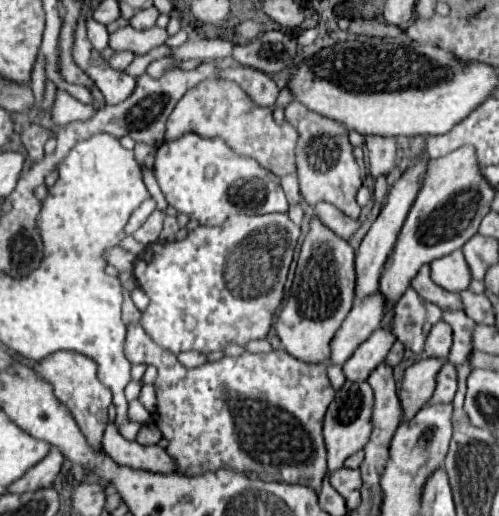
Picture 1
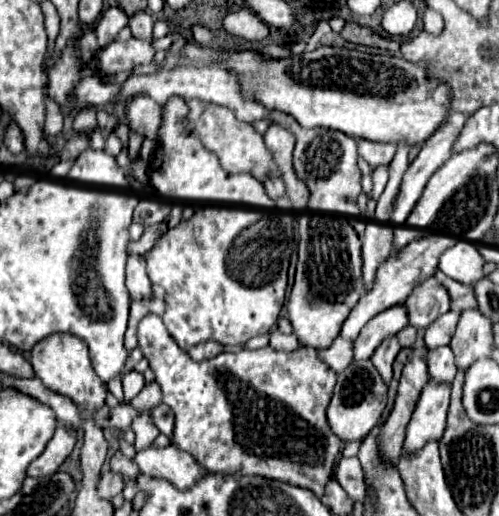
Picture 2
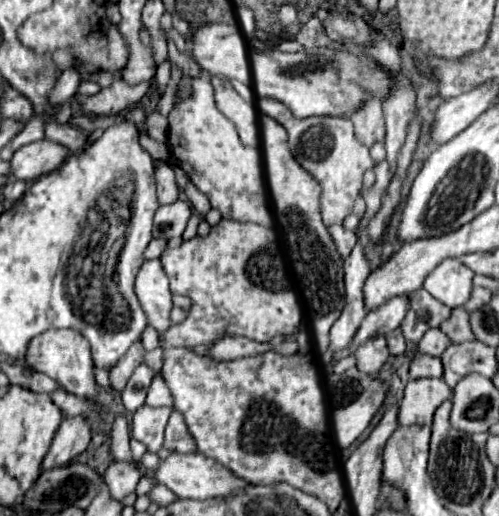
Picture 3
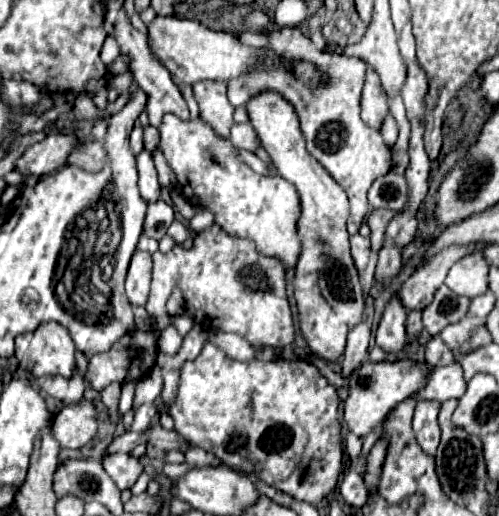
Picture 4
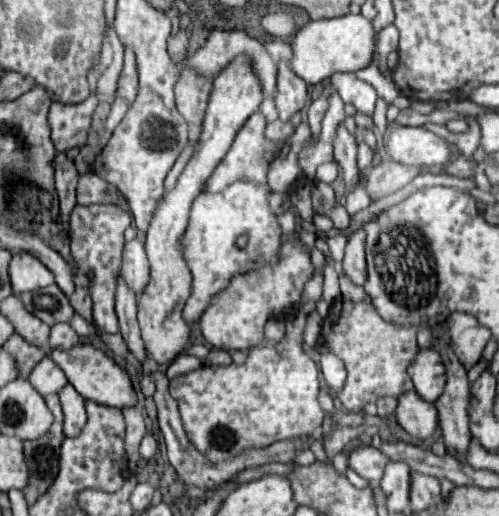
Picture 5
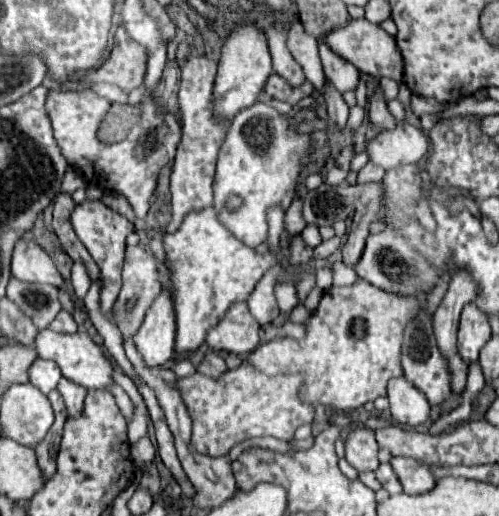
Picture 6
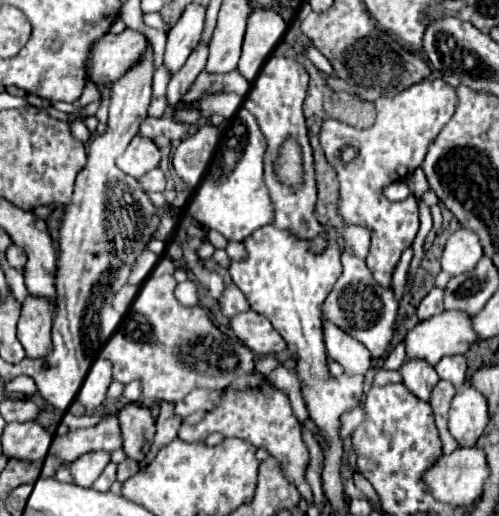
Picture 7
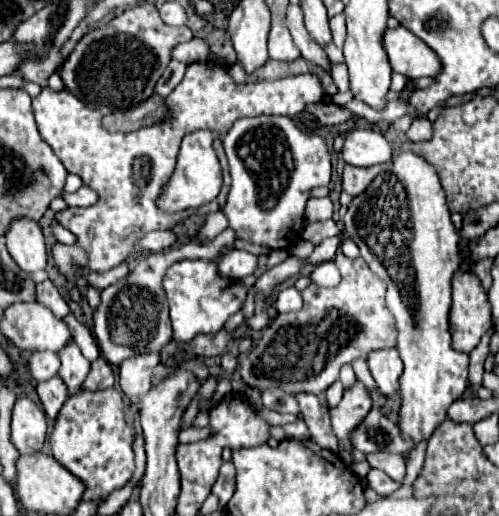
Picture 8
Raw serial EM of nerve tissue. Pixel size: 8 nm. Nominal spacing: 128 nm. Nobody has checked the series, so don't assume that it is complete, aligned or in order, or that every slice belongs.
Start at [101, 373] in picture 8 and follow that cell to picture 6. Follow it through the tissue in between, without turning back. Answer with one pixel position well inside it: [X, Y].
[122, 400]

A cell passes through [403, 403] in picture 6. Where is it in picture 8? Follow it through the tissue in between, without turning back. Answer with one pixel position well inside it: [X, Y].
[384, 365]

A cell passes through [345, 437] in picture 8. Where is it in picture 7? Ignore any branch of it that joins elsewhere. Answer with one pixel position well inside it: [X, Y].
[138, 426]

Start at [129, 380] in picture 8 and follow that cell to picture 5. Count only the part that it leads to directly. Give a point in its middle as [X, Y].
[236, 93]

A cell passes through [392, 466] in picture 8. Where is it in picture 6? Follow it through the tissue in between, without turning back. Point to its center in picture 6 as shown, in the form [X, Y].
[416, 479]

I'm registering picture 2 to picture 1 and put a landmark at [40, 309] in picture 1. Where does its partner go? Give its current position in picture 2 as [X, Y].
[43, 296]

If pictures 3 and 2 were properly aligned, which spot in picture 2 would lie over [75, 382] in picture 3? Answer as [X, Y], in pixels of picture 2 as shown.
[71, 376]

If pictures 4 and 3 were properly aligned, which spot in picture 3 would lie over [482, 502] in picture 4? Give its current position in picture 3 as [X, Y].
[475, 504]

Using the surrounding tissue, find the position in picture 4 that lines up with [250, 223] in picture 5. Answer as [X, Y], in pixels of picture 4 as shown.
[248, 223]

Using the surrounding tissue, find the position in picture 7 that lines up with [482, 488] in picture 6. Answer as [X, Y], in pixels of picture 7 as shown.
[22, 491]

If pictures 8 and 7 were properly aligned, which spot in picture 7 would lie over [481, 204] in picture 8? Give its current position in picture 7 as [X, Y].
[26, 209]

